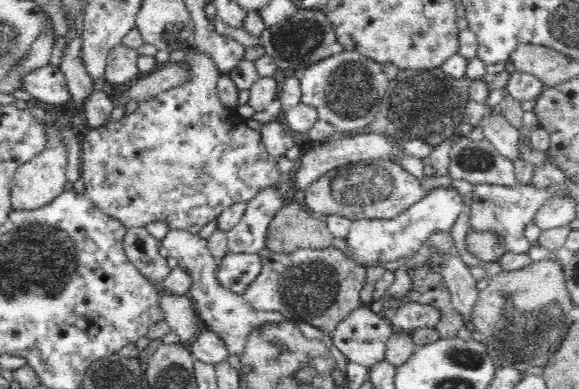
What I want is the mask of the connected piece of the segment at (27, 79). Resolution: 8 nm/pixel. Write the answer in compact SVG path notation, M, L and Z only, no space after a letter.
M47 65L47 67L23 77L25 91L29 92L38 101L49 105L71 106L73 97L65 75L59 66Z

